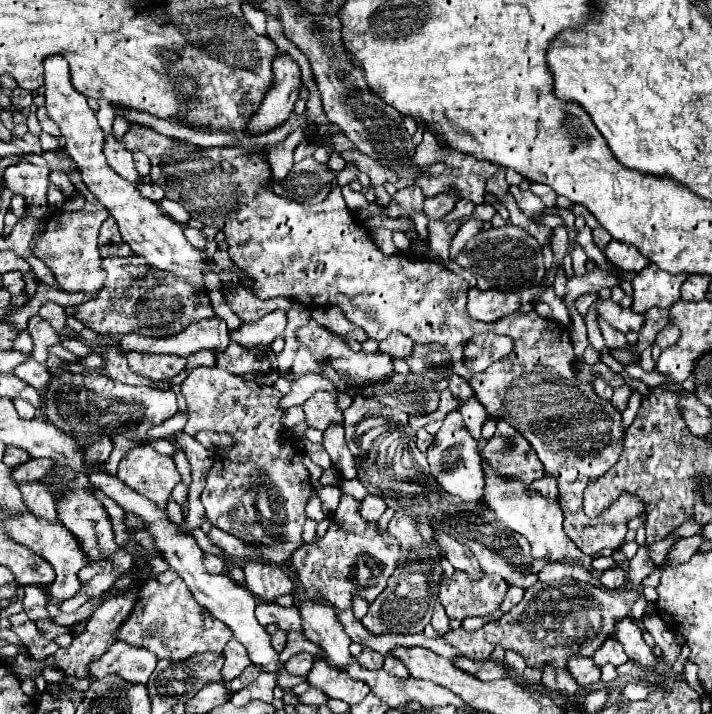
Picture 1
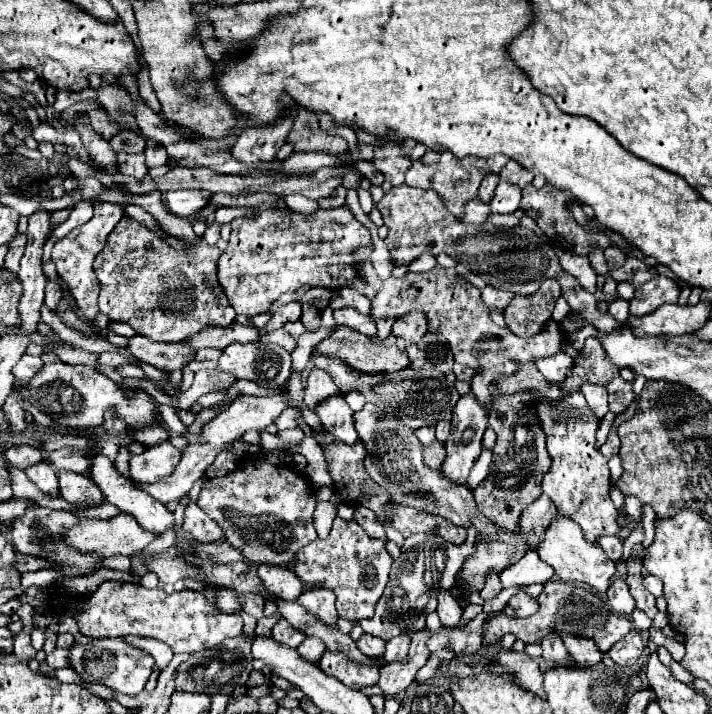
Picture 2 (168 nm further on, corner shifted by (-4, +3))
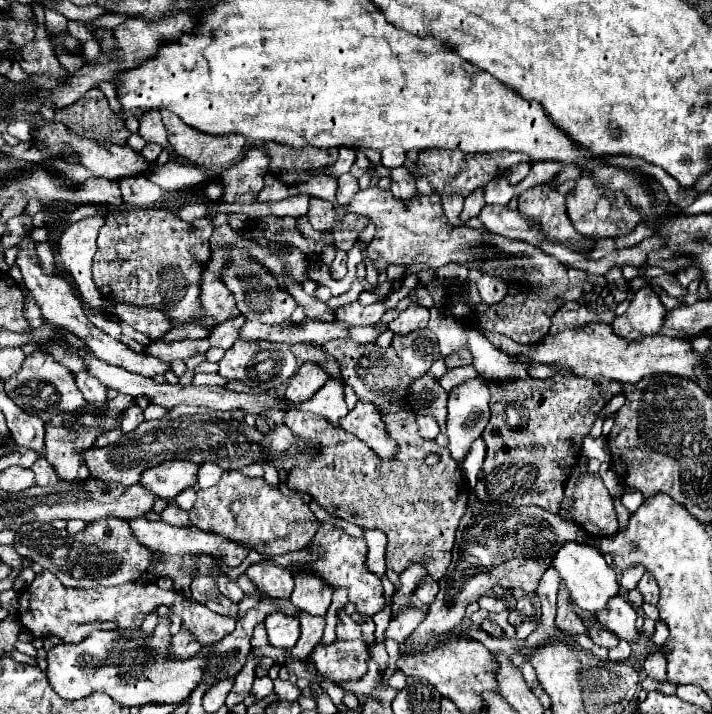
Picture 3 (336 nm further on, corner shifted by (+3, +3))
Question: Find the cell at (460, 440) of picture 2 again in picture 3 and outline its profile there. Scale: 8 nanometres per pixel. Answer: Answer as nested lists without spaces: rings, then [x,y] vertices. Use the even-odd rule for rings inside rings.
[[[480,378],[456,386],[448,396],[448,450],[456,462],[462,462],[472,442],[482,434],[490,420],[490,392]],[[460,432],[468,432],[468,438]]]

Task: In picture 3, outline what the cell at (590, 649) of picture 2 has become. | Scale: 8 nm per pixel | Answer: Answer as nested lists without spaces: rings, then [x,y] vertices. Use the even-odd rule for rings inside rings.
[[[560,586],[558,592],[558,616],[556,616],[556,626],[562,634],[586,634],[586,626],[584,622],[576,616],[572,604],[570,604],[570,594],[568,590],[564,590],[564,586]]]

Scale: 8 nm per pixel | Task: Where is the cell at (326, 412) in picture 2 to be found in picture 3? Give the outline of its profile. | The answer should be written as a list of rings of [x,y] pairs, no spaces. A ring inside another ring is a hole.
[[[330,378],[324,384],[324,388],[320,388],[320,392],[316,392],[316,396],[312,396],[312,400],[306,400],[304,404],[292,404],[292,406],[298,410],[306,410],[306,412],[326,418],[334,428],[340,428],[338,426],[340,418],[348,414],[342,382],[334,380],[334,378]]]

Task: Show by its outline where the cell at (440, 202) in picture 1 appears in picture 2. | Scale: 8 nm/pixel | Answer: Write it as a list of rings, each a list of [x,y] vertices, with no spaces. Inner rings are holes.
[[[471,200],[465,206],[465,216],[463,216],[461,222],[467,222],[467,224],[483,224],[483,222],[487,222],[489,216],[491,216],[491,208],[485,202]]]

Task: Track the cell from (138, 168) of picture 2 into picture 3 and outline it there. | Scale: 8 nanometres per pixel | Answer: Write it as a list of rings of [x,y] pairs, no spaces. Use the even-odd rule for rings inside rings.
[[[128,176],[126,180],[118,180],[118,186],[122,190],[124,202],[128,202],[128,204],[148,206],[148,204],[154,204],[156,200],[160,200],[160,196],[154,196],[156,184],[152,184],[144,176]]]

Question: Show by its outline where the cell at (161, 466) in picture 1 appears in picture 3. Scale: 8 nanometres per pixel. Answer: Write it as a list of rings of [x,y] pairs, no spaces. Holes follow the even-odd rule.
[[[166,460],[154,468],[148,468],[140,476],[140,484],[160,498],[172,500],[184,488],[196,484],[198,464],[190,460]]]

